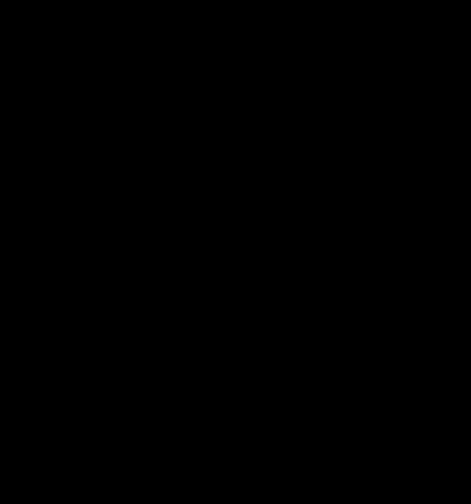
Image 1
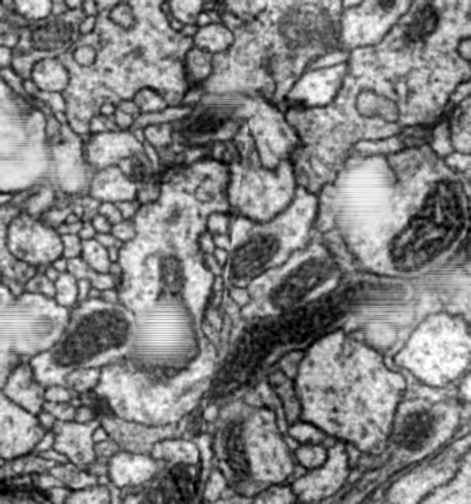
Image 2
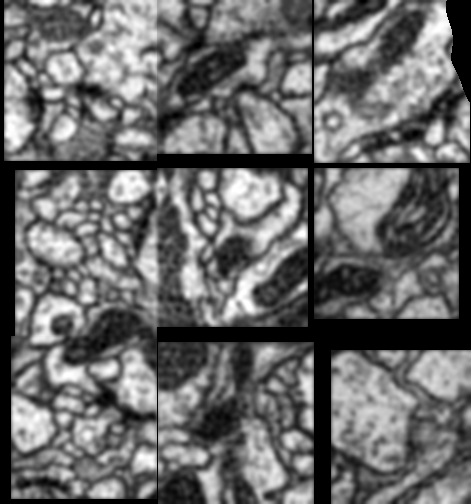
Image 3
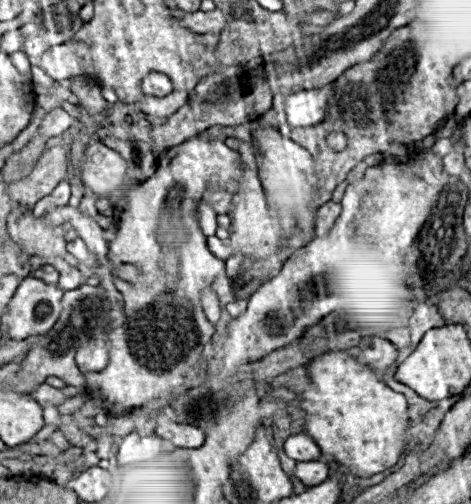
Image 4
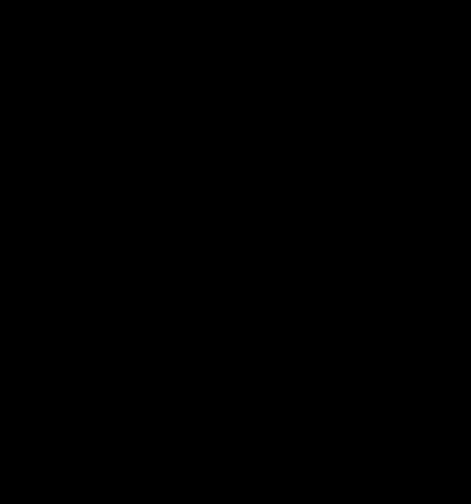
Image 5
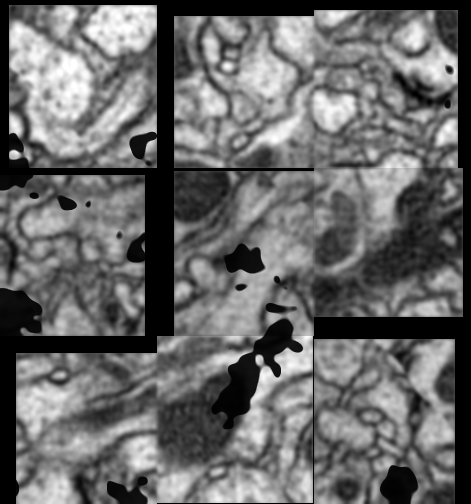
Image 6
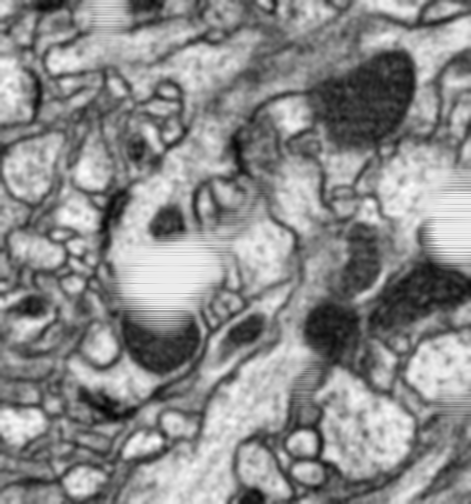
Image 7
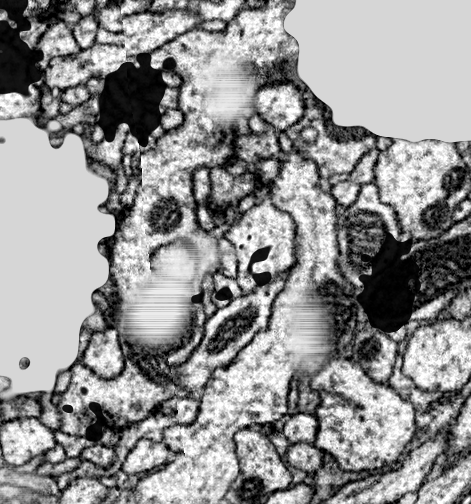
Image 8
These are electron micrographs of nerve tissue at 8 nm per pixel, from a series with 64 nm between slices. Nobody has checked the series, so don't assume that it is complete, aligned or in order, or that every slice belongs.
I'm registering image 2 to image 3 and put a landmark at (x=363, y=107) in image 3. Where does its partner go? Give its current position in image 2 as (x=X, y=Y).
(x=371, y=110)

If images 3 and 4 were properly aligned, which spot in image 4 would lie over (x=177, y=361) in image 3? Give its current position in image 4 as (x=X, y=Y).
(x=172, y=341)

